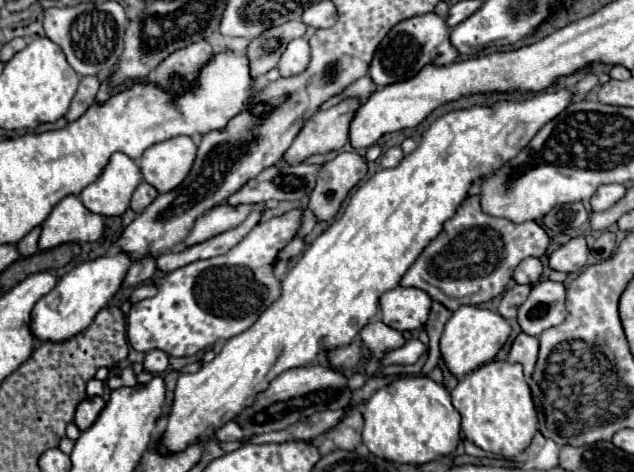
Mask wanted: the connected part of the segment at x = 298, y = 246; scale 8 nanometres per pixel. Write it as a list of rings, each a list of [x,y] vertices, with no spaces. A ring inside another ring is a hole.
[[[295,238],[295,240],[291,240],[291,244],[287,244],[287,248],[283,248],[283,252],[279,254],[279,260],[289,260],[295,256],[301,256],[303,250],[305,250],[303,238]]]

